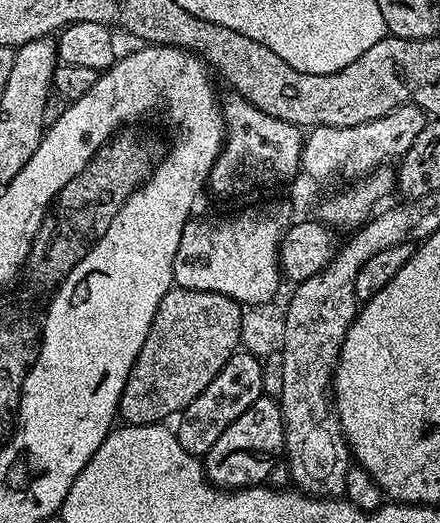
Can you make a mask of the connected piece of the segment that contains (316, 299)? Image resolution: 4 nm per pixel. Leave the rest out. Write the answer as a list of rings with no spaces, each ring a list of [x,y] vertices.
[[[401,201],[398,207],[389,207],[385,212],[374,214],[372,218],[361,224],[352,232],[353,235],[345,244],[340,244],[340,247],[334,252],[333,260],[328,263],[319,273],[315,273],[315,277],[307,277],[302,283],[296,284],[292,289],[293,296],[287,299],[288,307],[286,309],[286,321],[285,321],[285,339],[281,344],[279,351],[280,357],[283,361],[283,377],[279,380],[279,387],[281,387],[281,395],[279,394],[279,402],[281,404],[281,412],[283,413],[283,421],[285,422],[285,454],[284,458],[287,460],[287,466],[289,469],[289,477],[292,486],[296,490],[306,494],[312,495],[315,499],[331,499],[334,497],[341,497],[345,494],[345,482],[347,481],[347,473],[351,466],[351,452],[349,449],[349,442],[345,439],[345,434],[341,428],[341,422],[337,416],[337,408],[335,406],[334,396],[331,394],[333,390],[333,373],[337,369],[337,358],[341,355],[341,346],[345,340],[345,334],[347,329],[353,323],[353,319],[356,317],[359,310],[359,300],[355,293],[355,277],[359,277],[359,269],[363,265],[367,265],[367,261],[371,261],[371,257],[375,257],[375,253],[383,253],[383,249],[387,249],[391,245],[399,245],[406,242],[409,239],[411,233],[411,227],[417,225],[419,221],[419,209],[411,206],[408,201]]]

